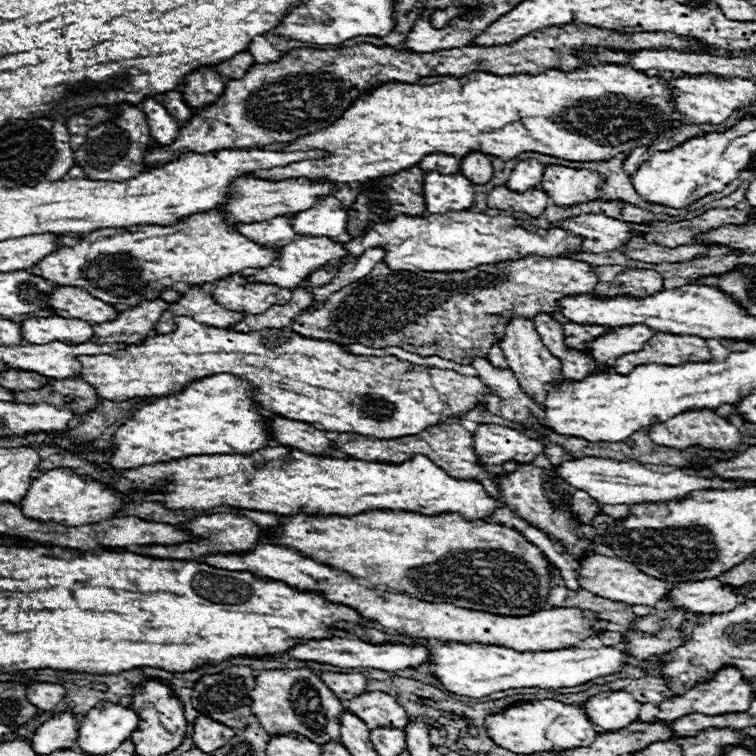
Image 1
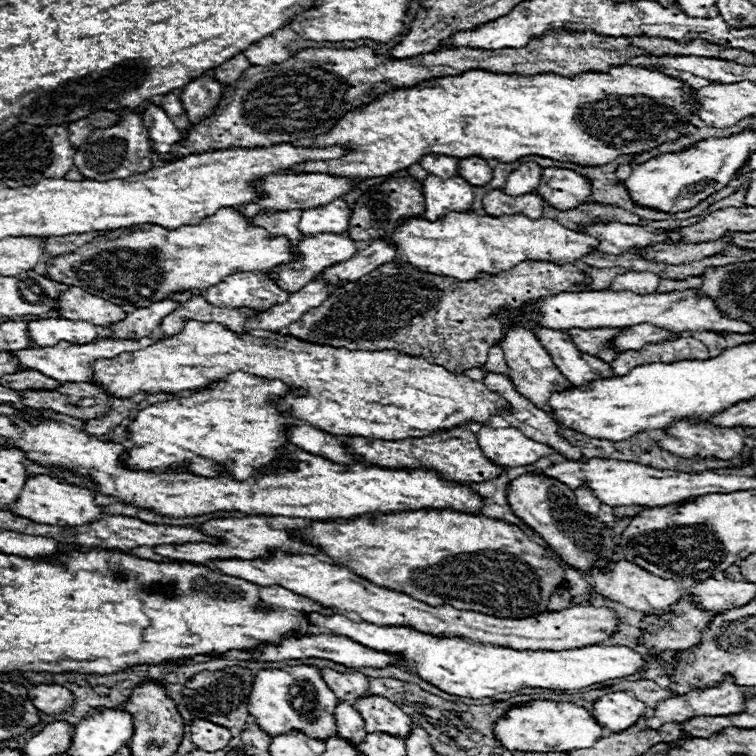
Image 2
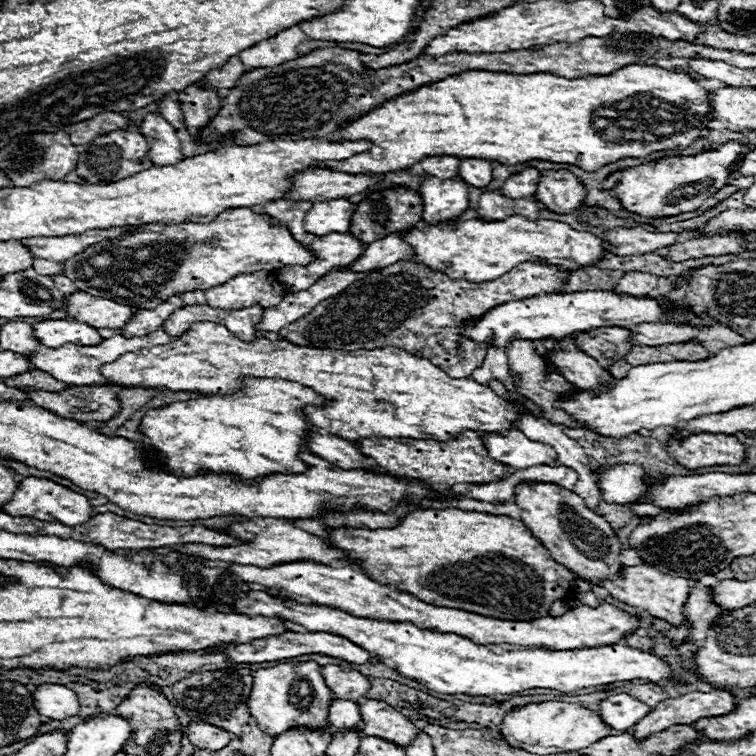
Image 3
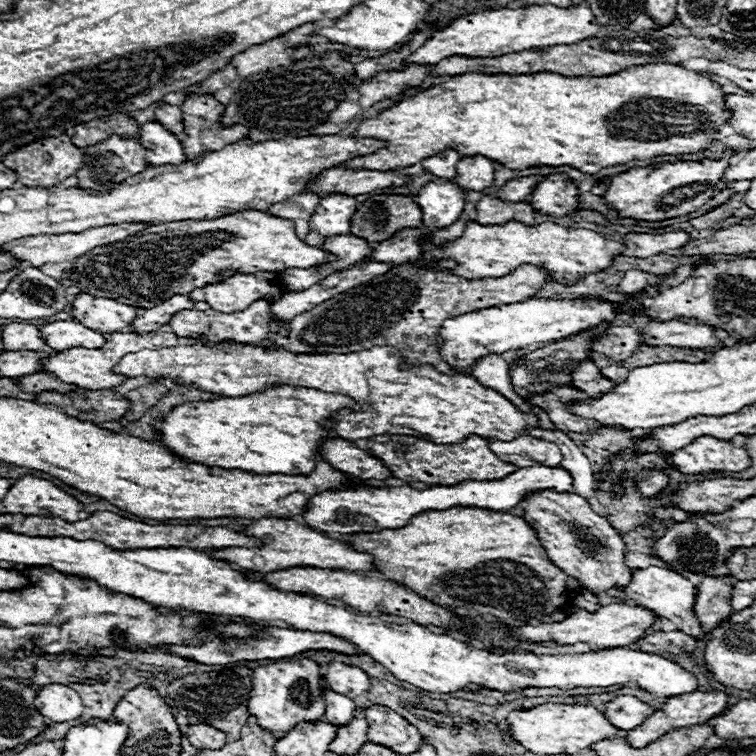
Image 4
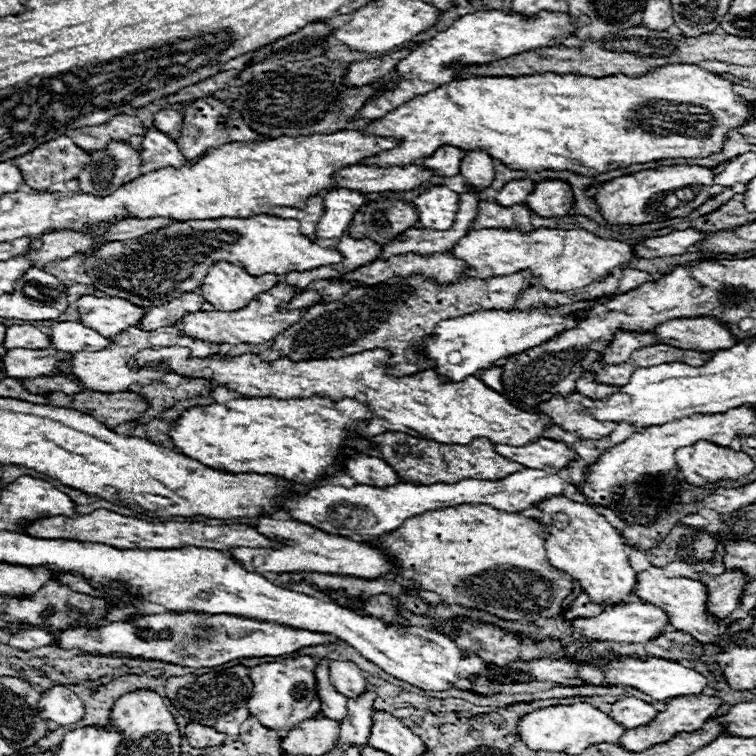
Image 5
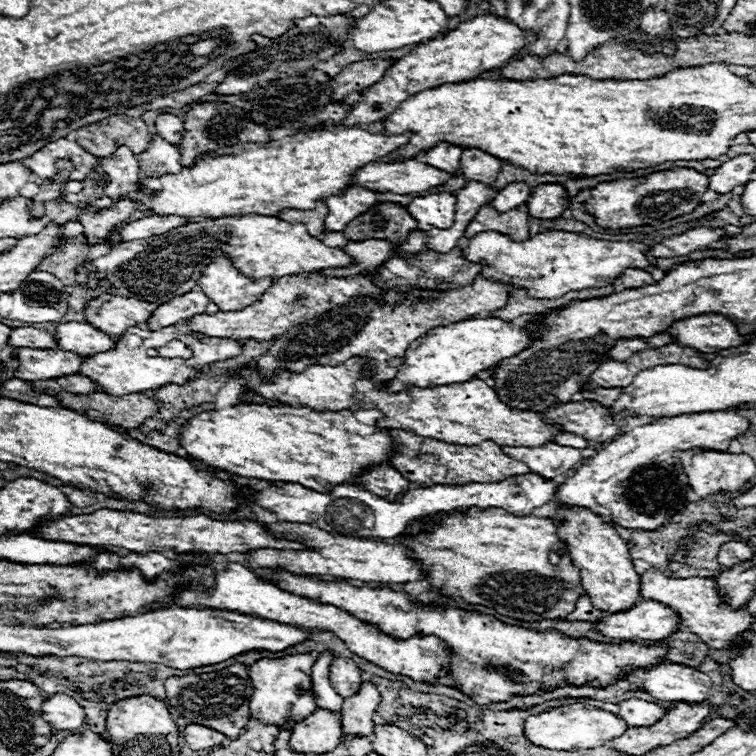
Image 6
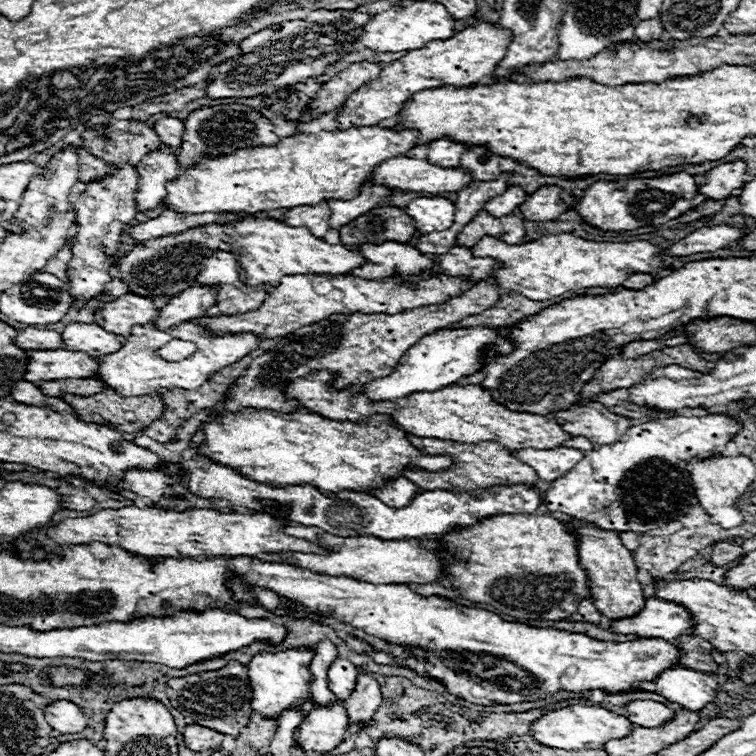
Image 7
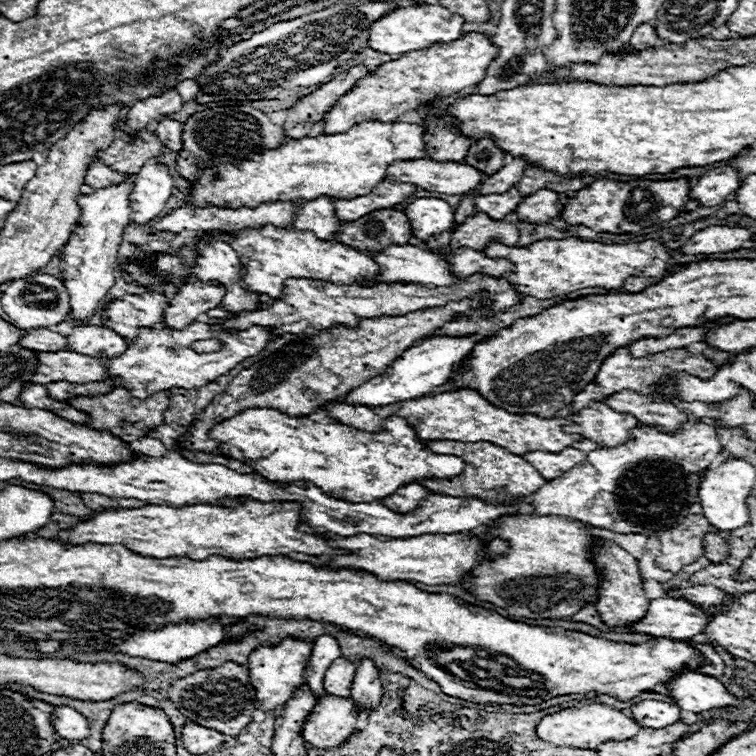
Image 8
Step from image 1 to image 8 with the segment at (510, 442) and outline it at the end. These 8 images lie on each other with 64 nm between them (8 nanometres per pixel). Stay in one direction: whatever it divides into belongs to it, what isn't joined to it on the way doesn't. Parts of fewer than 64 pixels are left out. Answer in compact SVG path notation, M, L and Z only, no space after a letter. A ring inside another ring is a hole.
M568 448L562 452L528 452L528 454L522 454L522 458L526 462L530 462L532 466L536 466L536 470L540 474L544 474L544 478L552 480L552 478L560 478L560 474L564 474L570 468L574 468L576 464L584 462L586 452Z

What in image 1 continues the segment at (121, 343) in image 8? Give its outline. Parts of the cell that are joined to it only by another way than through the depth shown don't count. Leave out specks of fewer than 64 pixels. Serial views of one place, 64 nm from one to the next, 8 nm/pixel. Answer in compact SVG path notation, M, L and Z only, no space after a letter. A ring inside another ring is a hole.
M28 318L22 322L22 338L30 344L44 342L88 342L92 338L92 326L78 318Z

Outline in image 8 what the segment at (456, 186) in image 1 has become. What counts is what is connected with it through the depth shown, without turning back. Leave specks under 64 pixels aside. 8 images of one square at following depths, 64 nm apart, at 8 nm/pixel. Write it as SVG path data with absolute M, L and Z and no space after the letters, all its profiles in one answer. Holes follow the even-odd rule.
M416 198L404 212L410 218L412 234L422 242L454 224L454 208L440 198Z

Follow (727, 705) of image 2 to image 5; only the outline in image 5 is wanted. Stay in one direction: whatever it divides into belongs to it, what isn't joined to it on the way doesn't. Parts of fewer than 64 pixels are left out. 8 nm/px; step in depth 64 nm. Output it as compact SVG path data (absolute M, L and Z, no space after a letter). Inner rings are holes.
M696 694L692 698L672 698L670 702L666 702L666 710L662 710L652 722L648 722L648 726L638 726L638 728L632 728L632 730L626 730L618 744L622 744L626 750L632 750L632 752L642 752L654 744L660 744L660 742L666 742L670 740L674 734L678 732L694 732L698 730L708 718L712 718L716 714L716 710L720 708L722 700L716 698L716 696L706 696L706 694Z

